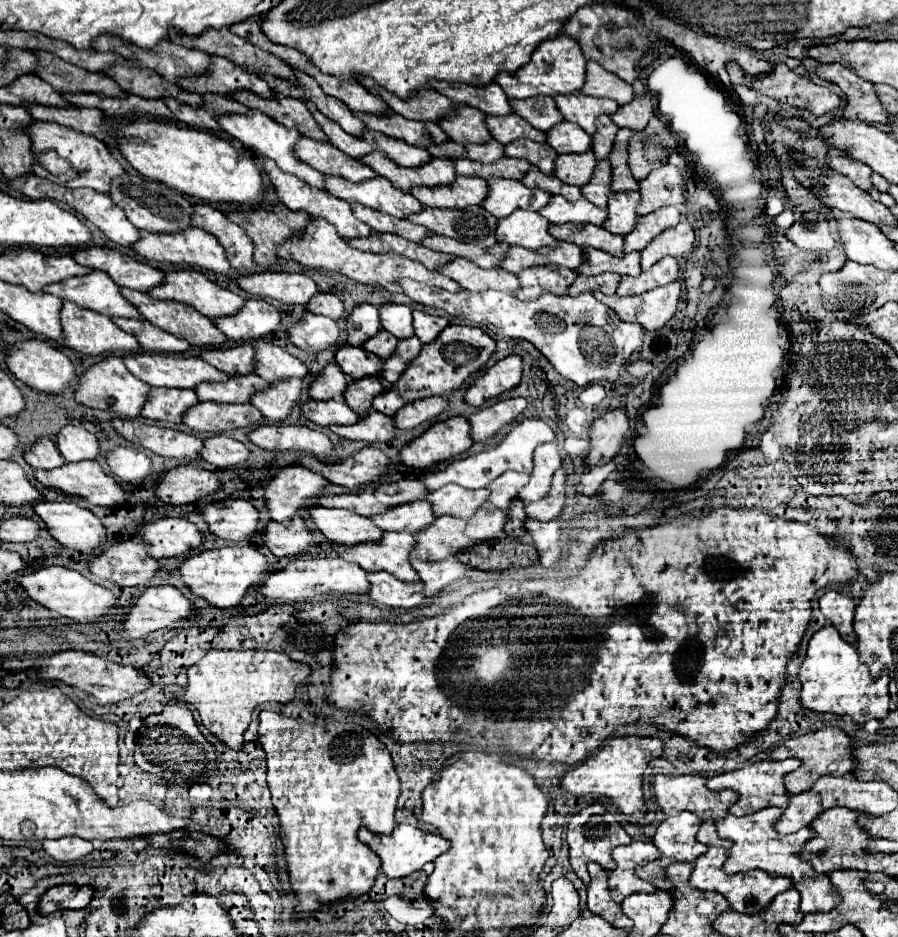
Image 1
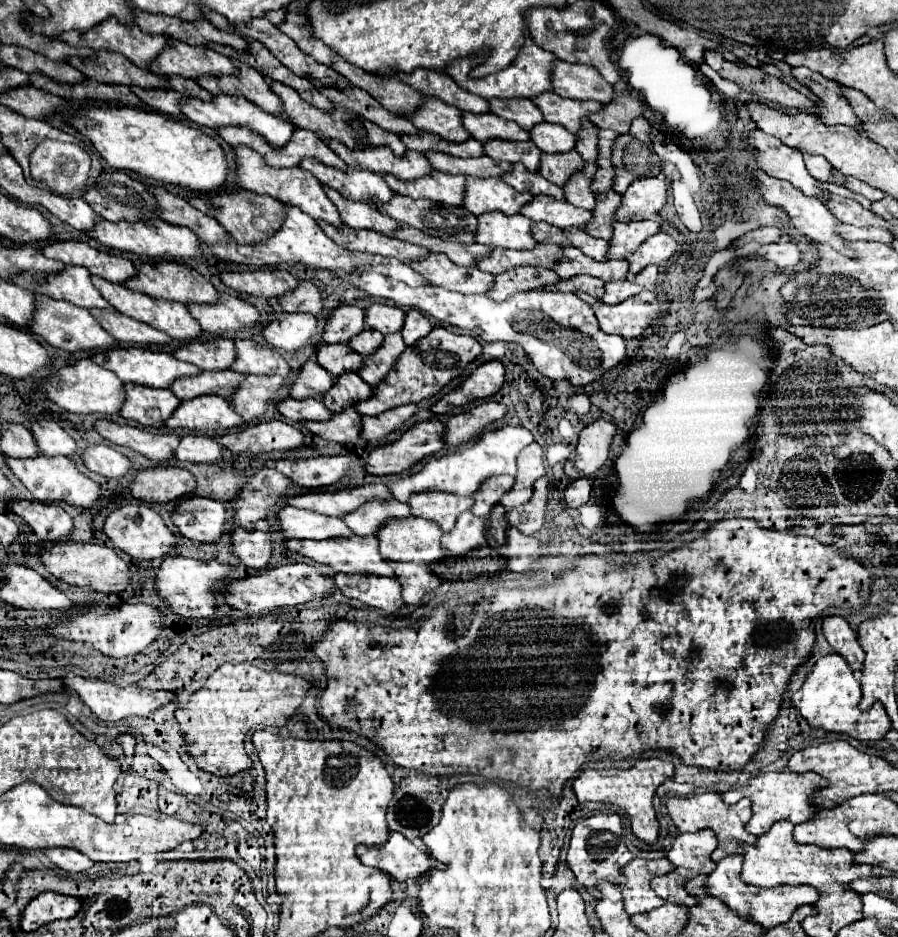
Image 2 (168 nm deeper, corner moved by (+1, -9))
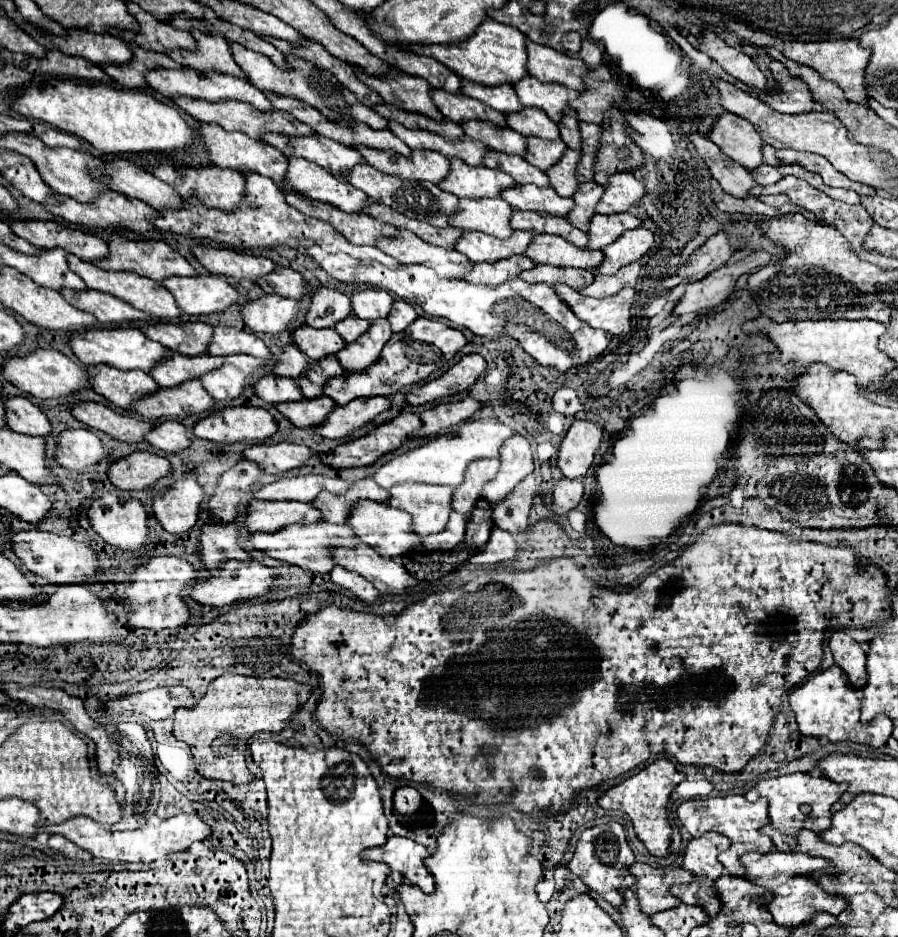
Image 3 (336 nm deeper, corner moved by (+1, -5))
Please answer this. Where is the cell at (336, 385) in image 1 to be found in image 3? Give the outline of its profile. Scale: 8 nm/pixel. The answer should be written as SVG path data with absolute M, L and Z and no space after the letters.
M286 345L282 349L280 359L276 359L274 363L276 365L272 373L276 373L278 377L288 377L288 379L298 379L310 367L308 357L296 345Z

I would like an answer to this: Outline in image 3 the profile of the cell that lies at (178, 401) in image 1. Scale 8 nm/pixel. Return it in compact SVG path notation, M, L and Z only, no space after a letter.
M84 365L84 369L88 369L88 377L92 377L92 389L122 409L130 409L132 401L158 389L156 381L140 369L128 373L108 369L108 365Z

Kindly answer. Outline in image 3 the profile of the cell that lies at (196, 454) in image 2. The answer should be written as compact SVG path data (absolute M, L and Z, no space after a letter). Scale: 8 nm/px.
M162 421L158 423L148 437L144 437L146 443L150 443L154 449L166 451L166 453L176 453L182 451L190 445L190 439L186 437L186 429L178 421Z

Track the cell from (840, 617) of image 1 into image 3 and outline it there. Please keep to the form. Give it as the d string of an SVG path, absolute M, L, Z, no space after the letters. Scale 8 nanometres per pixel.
M836 631L830 639L830 651L836 665L848 675L854 689L866 685L866 651L860 643L850 639L844 631Z

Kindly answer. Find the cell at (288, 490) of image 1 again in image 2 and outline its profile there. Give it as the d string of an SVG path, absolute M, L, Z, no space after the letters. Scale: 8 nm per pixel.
M274 469L258 471L238 497L234 521L244 529L254 529L260 519L280 513L288 505L286 491L290 485L294 483Z

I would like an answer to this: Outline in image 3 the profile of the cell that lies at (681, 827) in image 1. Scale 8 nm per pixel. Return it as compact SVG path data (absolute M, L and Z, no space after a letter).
M706 833L700 839L692 839L686 847L684 855L684 869L698 875L698 877L708 877L716 879L722 875L722 865L716 859L716 855L728 847L730 839L720 835L720 833Z

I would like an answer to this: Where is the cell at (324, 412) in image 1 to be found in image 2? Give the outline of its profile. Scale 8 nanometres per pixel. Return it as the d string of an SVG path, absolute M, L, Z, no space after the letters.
M284 399L278 403L278 409L284 417L292 419L292 421L318 421L318 423L324 423L328 419L334 417L334 413L320 401L320 399Z

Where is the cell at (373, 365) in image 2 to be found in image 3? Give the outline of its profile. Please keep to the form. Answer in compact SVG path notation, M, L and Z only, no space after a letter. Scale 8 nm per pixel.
M386 319L372 321L372 325L368 327L368 333L364 333L360 341L346 343L346 347L340 349L340 353L336 353L336 359L348 371L362 371L380 357L380 351L390 337L392 337L392 329Z

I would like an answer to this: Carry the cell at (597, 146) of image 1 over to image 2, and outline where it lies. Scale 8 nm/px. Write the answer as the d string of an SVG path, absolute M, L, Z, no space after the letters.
M584 119L584 125L582 125L580 133L576 135L576 139L578 139L576 151L582 155L582 159L596 163L596 157L598 157L598 129L592 125L592 121Z

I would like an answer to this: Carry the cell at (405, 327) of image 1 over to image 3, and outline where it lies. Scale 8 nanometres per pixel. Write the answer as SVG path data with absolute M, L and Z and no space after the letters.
M364 289L360 293L354 293L350 301L352 301L352 311L366 321L388 317L390 307L392 307L390 293L380 291L380 289Z

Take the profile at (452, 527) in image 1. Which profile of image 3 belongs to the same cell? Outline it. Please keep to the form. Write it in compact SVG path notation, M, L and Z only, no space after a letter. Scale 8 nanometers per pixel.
M360 501L354 505L352 513L348 515L346 525L356 533L356 537L362 539L364 545L370 545L380 553L382 557L398 557L410 549L420 547L422 537L412 533L412 517L408 513L402 513L400 509L394 509L386 503L374 503L374 501Z

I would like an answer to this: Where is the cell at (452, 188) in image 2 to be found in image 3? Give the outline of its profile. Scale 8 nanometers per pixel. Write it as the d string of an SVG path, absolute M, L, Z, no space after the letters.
M356 145L356 151L378 171L396 175L400 179L432 181L440 183L448 175L448 159L442 153L430 149L414 149L410 157L398 155L394 151L376 151L366 145Z

